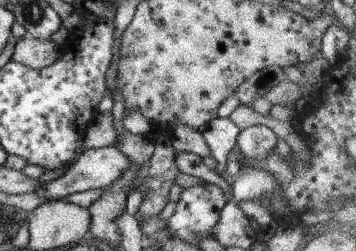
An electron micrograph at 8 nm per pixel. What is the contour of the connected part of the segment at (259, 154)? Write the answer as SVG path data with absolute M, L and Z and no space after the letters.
M252 125L239 131L236 147L245 159L263 161L275 149L277 136L265 125Z

